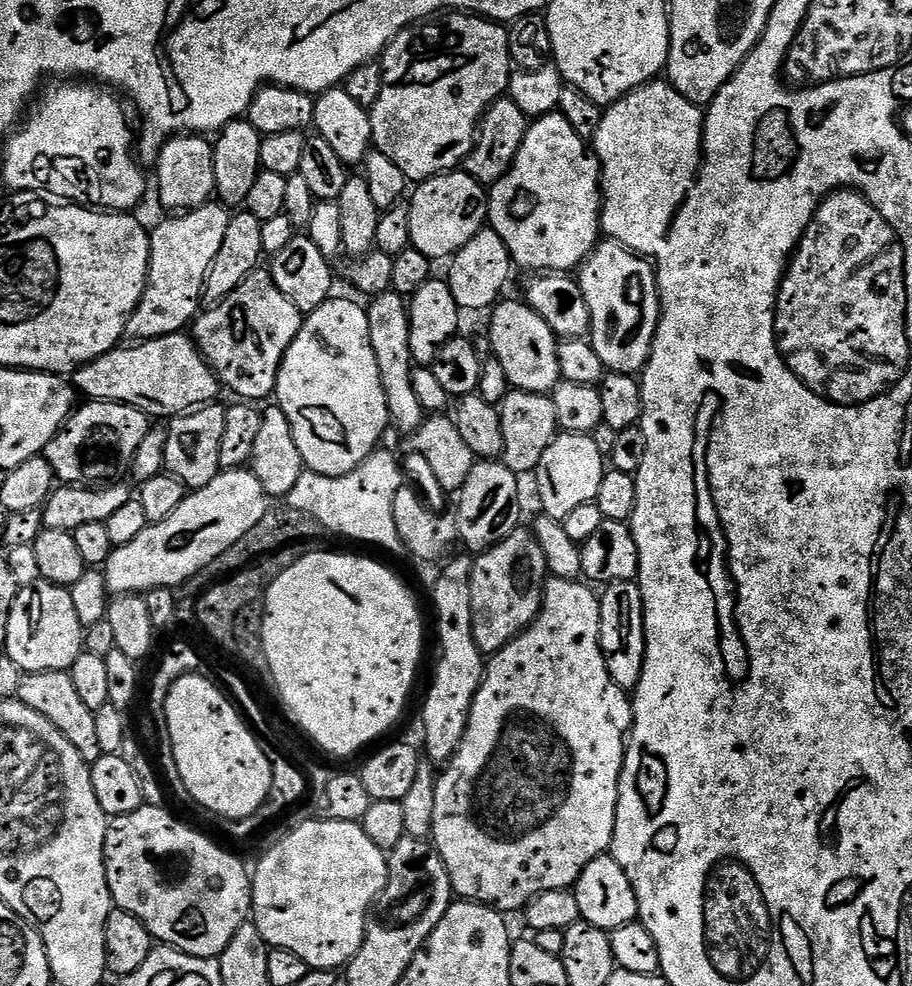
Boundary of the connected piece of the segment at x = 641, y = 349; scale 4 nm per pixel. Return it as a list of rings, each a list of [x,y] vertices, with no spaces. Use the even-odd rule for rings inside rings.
[[[605,239],[597,243],[592,255],[584,261],[578,279],[586,306],[590,306],[590,343],[605,369],[627,376],[643,373],[660,325],[660,291],[656,288],[655,267],[645,257],[623,248],[617,240]]]

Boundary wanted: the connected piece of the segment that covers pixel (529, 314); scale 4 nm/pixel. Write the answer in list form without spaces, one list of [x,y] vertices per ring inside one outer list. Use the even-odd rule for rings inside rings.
[[[505,299],[491,309],[492,325],[488,328],[488,340],[492,343],[492,352],[500,363],[503,379],[507,380],[513,389],[522,392],[538,392],[548,394],[561,383],[560,362],[558,360],[558,337],[552,333],[550,326],[542,322],[540,315],[527,303]]]

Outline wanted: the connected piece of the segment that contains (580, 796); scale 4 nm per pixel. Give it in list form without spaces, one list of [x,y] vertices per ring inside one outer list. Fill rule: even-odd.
[[[549,579],[544,586],[544,605],[535,622],[519,636],[512,639],[505,648],[492,652],[486,664],[484,681],[472,699],[468,715],[468,729],[462,738],[460,748],[447,761],[445,772],[436,777],[434,790],[434,822],[430,833],[434,845],[452,879],[453,893],[462,900],[475,900],[498,912],[511,914],[527,909],[532,899],[543,892],[568,890],[576,883],[582,870],[594,858],[605,855],[612,847],[612,836],[616,833],[616,811],[620,797],[620,775],[624,769],[626,741],[632,730],[632,700],[629,693],[619,688],[610,678],[604,651],[600,645],[600,596],[579,579]]]

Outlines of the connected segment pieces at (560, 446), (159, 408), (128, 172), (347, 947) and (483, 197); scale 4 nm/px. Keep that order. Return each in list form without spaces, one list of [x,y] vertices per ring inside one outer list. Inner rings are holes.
[[[573,432],[557,435],[546,454],[542,454],[534,473],[536,488],[540,491],[540,504],[544,507],[541,508],[543,515],[563,522],[566,514],[574,514],[578,506],[593,503],[605,471],[606,458],[599,452],[591,435],[579,436]]]
[[[188,334],[163,336],[157,340],[142,340],[125,346],[111,348],[106,354],[94,358],[90,363],[83,364],[74,373],[74,388],[89,401],[105,400],[115,404],[128,404],[139,412],[144,412],[149,418],[168,416],[175,418],[187,414],[203,405],[211,404],[222,392],[220,377],[212,371],[200,349],[196,347],[195,339]]]
[[[92,82],[57,84],[60,84],[57,88],[52,88],[44,97],[39,97],[40,105],[33,110],[32,117],[30,112],[27,119],[13,131],[3,145],[5,182],[16,188],[12,190],[17,193],[28,194],[33,191],[32,176],[40,176],[39,191],[49,192],[44,193],[49,197],[97,210],[131,213],[136,210],[132,208],[139,206],[140,199],[148,188],[148,180],[140,169],[142,164],[134,151],[134,136],[132,140],[128,112],[124,109],[125,101],[115,91]]]
[[[308,820],[285,840],[280,840],[260,860],[252,876],[251,919],[272,948],[285,948],[308,963],[309,969],[340,970],[347,965],[364,941],[370,909],[388,881],[385,849],[374,846],[359,823],[351,820]]]
[[[453,170],[443,176],[432,176],[417,183],[415,188],[411,193],[412,201],[407,205],[410,210],[410,238],[412,247],[426,254],[429,260],[439,262],[443,256],[455,256],[459,248],[466,246],[466,242],[485,227],[489,193],[485,185],[469,176],[467,171]]]

